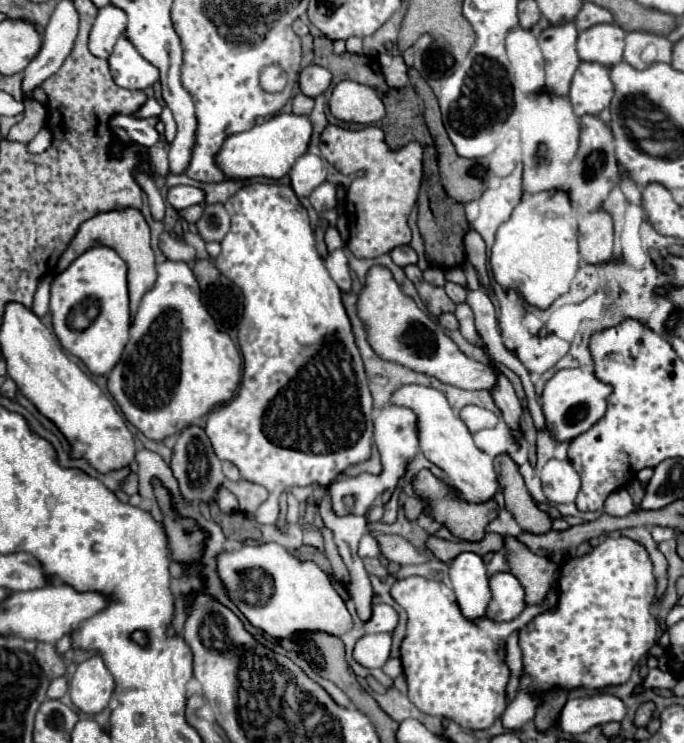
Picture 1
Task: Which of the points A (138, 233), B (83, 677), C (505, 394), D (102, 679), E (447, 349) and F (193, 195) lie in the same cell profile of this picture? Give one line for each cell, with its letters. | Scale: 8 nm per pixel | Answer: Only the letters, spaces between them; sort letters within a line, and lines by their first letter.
A
B D
C
E
F

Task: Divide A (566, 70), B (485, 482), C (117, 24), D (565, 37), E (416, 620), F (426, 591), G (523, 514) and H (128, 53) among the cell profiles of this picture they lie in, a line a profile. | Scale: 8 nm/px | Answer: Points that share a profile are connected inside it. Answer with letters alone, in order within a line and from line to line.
A D
B
C
E F
G
H

